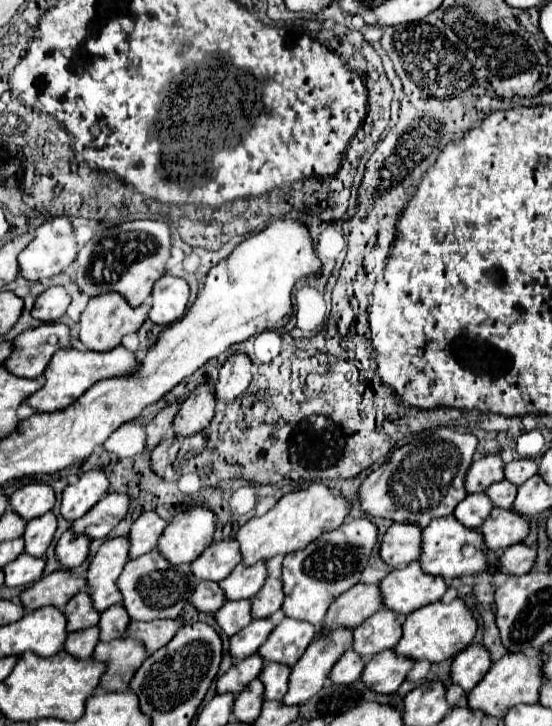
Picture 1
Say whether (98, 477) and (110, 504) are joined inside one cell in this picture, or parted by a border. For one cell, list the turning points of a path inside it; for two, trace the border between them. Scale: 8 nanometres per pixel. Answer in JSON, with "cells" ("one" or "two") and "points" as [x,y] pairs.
{"cells":"two","points":[[73,523],[76,520],[82,519],[82,516],[85,516],[86,512],[89,512],[98,504],[106,494],[109,494],[109,491]]}

